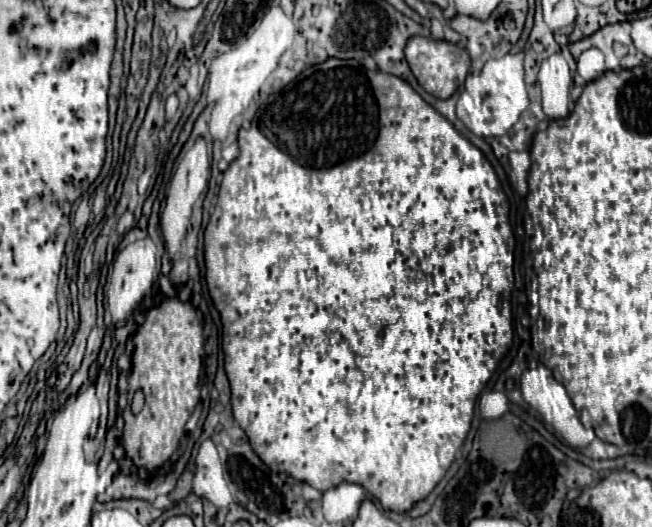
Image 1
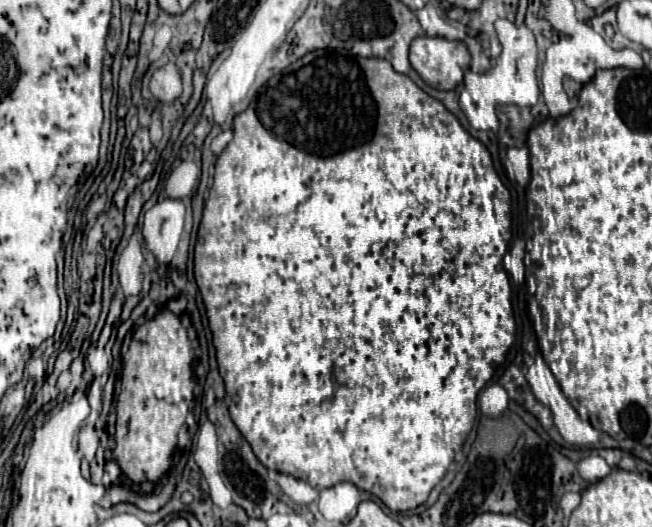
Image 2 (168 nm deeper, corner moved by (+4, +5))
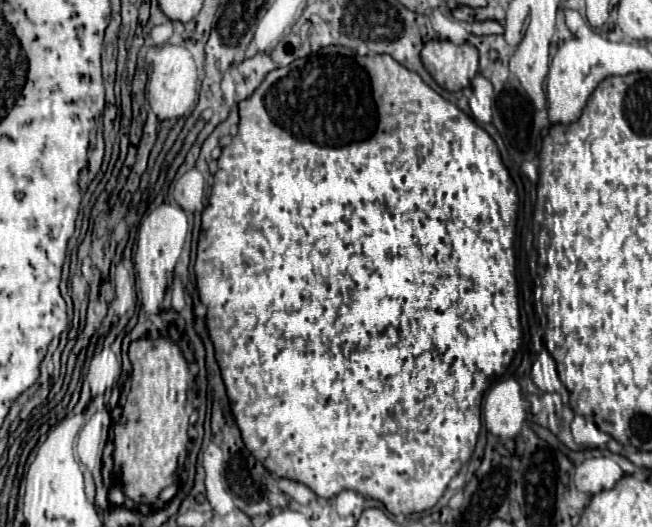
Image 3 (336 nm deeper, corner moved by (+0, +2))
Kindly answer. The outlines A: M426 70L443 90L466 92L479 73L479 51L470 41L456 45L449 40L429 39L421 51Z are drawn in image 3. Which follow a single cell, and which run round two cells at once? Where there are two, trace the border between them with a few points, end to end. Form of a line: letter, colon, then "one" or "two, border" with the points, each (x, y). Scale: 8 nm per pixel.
A: one

